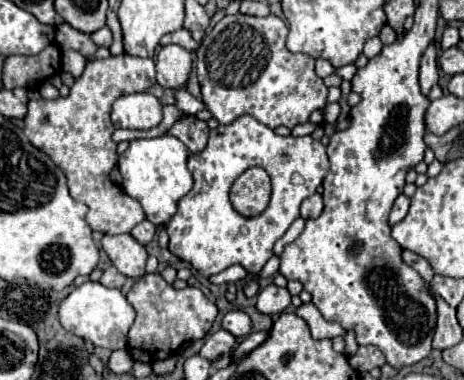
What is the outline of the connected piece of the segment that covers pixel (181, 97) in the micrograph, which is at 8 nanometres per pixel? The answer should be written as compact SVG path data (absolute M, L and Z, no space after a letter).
M184 89L176 90L175 92L176 103L175 106L186 114L195 115L200 110L205 108L202 100L193 97L188 91Z

